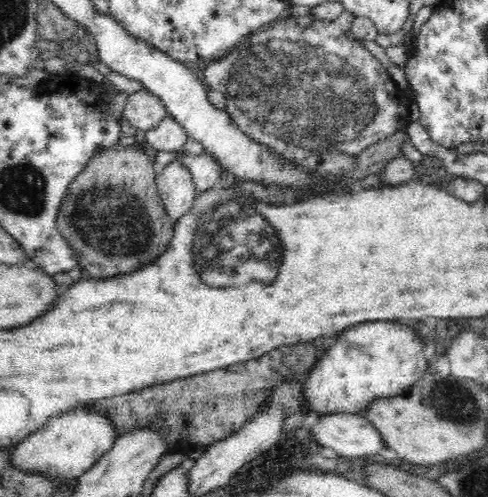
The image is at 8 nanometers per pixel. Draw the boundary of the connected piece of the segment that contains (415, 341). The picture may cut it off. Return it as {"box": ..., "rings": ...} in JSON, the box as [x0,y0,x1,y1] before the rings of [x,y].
{"box":[302,321,428,415],"rings":[[[371,321],[348,328],[333,338],[333,343],[309,372],[302,406],[306,408],[308,404],[309,410],[318,415],[342,412],[360,415],[374,400],[400,396],[428,372],[424,347],[406,322]]]}

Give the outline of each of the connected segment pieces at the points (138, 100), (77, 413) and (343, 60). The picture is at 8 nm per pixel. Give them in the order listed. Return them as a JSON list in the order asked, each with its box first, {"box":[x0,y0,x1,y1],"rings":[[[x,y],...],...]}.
[{"box":[122,88,166,131],"rings":[[[144,88],[128,97],[122,114],[133,127],[143,131],[154,128],[166,115],[162,100]]]},{"box":[11,405,116,478],"rings":[[[78,405],[60,416],[49,418],[44,428],[14,446],[11,463],[22,472],[33,472],[48,478],[78,478],[88,472],[98,458],[112,448],[116,429],[103,412]]]},{"box":[203,10,412,161],"rings":[[[344,10],[336,20],[322,21],[314,19],[311,25],[304,28],[296,23],[296,19],[283,15],[274,23],[262,28],[262,32],[258,30],[257,32],[246,35],[222,58],[211,61],[203,71],[203,80],[210,86],[212,91],[220,92],[225,97],[225,111],[230,115],[232,122],[234,122],[246,136],[254,140],[254,142],[263,144],[267,150],[271,150],[271,152],[280,158],[299,161],[304,157],[312,156],[319,151],[326,151],[327,149],[358,156],[362,151],[366,150],[366,148],[372,146],[372,144],[376,144],[380,142],[380,140],[392,136],[394,132],[398,132],[398,130],[402,130],[402,128],[407,128],[411,121],[410,104],[412,99],[410,95],[404,94],[404,92],[400,90],[390,78],[386,67],[384,67],[362,43],[352,41],[346,36],[346,32],[351,31],[352,20],[356,17],[354,13]]]}]

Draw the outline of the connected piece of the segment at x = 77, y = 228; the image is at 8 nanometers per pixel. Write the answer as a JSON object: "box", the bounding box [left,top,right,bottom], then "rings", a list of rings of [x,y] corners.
{"box":[56,146,175,278],"rings":[[[116,146],[94,154],[68,186],[56,225],[74,249],[78,267],[90,278],[110,278],[140,270],[166,252],[175,222],[164,209],[152,164],[151,152]]]}

